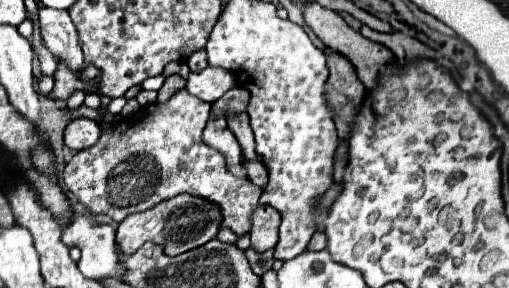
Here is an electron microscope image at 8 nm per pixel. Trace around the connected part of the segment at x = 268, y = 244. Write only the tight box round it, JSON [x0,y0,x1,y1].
[249,206,281,252]

